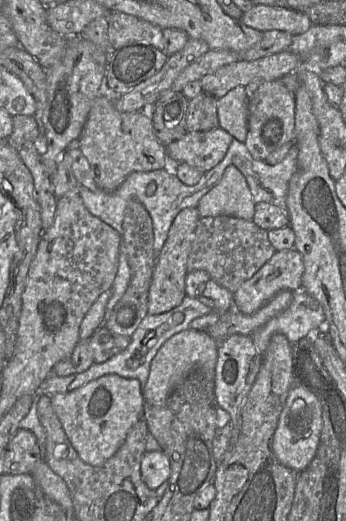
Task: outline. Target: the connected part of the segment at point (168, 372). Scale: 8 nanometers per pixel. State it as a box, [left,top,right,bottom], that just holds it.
[143,330,219,405]

